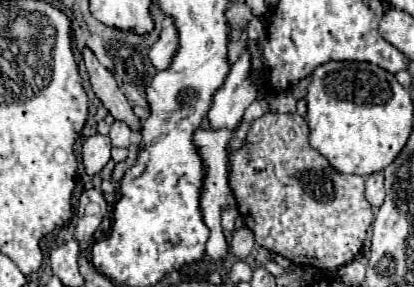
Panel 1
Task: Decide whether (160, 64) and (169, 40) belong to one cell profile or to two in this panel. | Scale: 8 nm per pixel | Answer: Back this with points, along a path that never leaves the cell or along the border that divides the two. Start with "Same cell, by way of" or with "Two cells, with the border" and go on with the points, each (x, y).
Same cell, by way of (160, 51)

